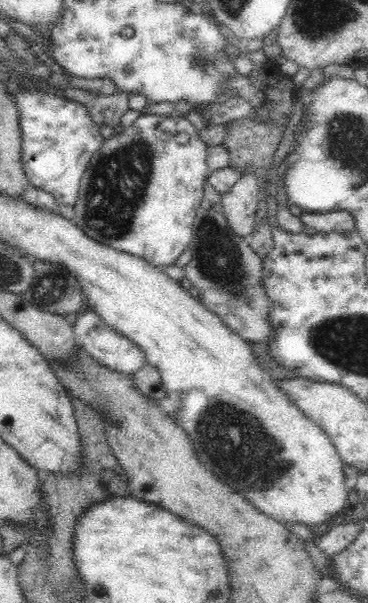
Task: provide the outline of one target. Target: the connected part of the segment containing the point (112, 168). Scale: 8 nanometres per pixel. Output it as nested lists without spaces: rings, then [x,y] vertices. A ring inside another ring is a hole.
[[[140,114],[121,133],[114,133],[110,139],[104,139],[80,179],[80,194],[74,205],[73,222],[85,235],[97,242],[129,253],[157,268],[165,268],[179,258],[192,239],[192,224],[204,199],[203,188],[209,175],[206,162],[208,145],[201,140],[199,130],[188,118],[176,115],[176,132],[187,133],[189,141],[179,144],[173,137],[167,141],[158,139],[154,135],[157,119],[156,114]]]

